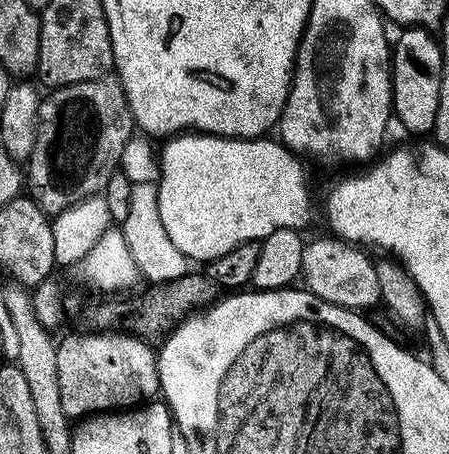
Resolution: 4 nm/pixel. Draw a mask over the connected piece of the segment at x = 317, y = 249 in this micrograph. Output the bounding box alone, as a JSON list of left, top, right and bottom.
[302,235,381,311]

